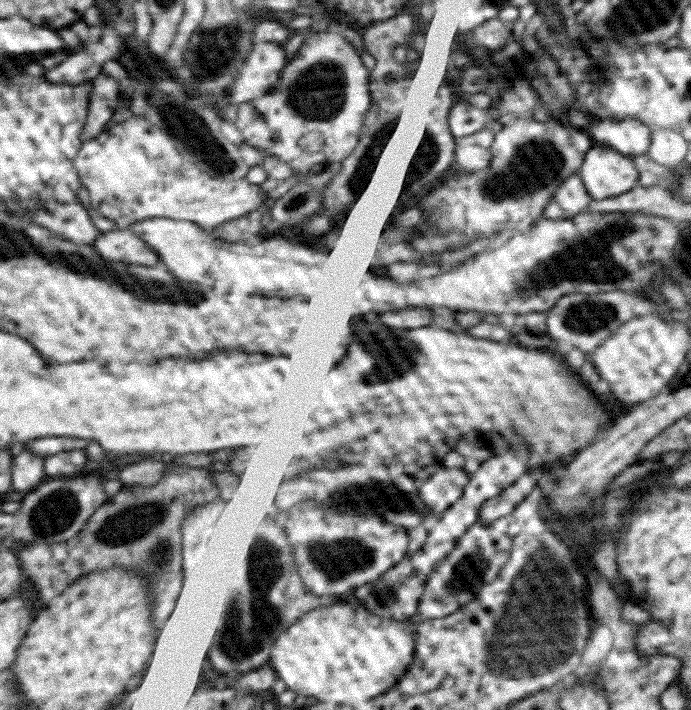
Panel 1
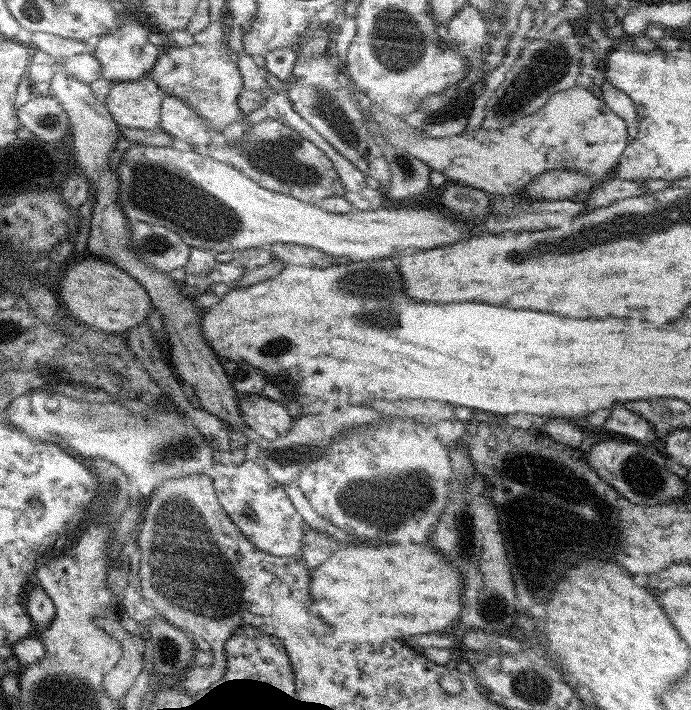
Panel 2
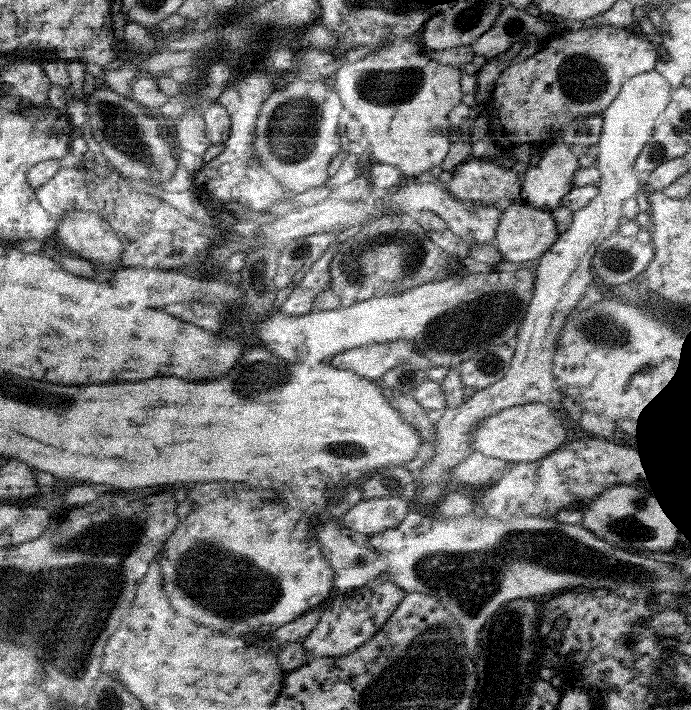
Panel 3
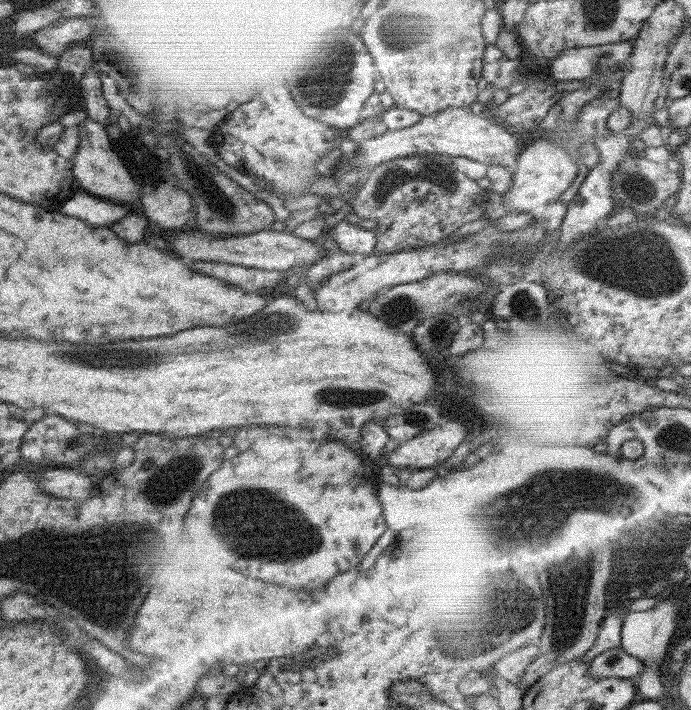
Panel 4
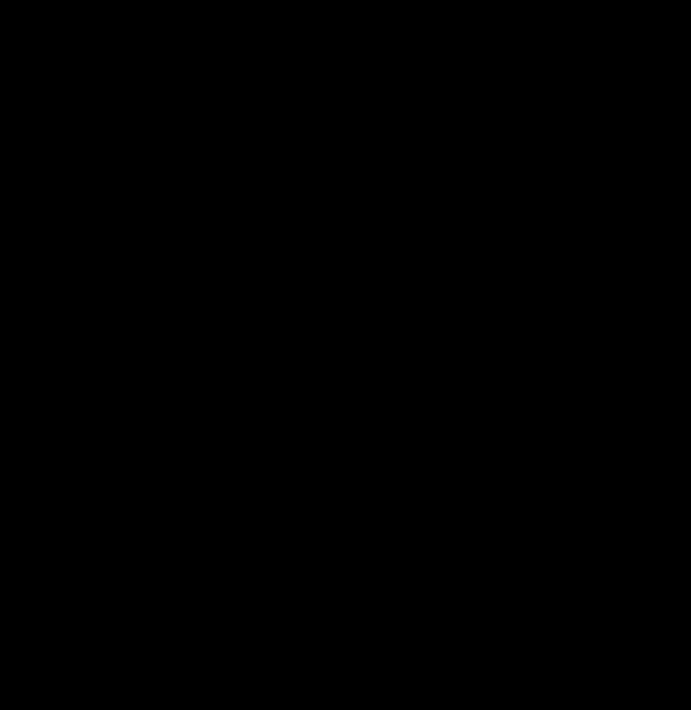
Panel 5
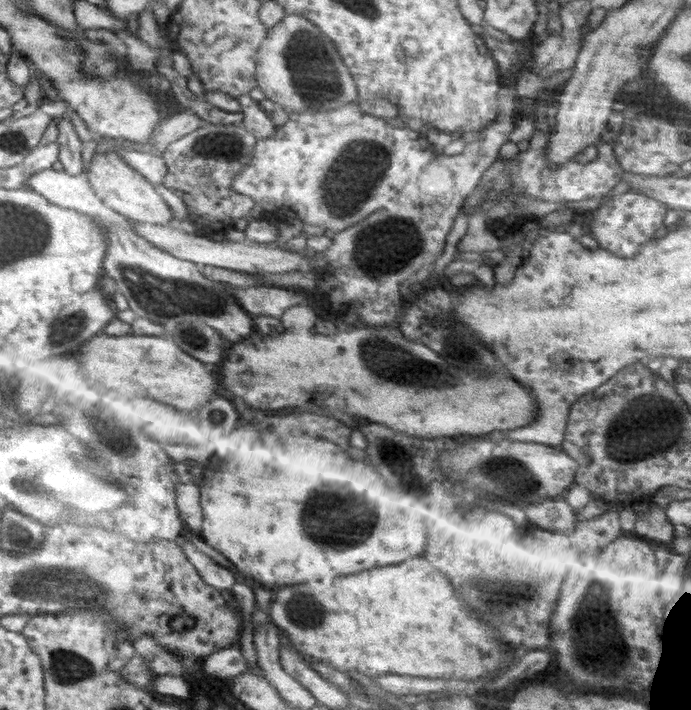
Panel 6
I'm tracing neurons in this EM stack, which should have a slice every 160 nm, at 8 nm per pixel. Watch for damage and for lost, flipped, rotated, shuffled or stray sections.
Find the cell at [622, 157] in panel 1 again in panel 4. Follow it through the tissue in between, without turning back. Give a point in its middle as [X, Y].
[543, 171]

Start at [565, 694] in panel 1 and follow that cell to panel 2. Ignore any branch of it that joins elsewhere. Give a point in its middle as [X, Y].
[116, 682]

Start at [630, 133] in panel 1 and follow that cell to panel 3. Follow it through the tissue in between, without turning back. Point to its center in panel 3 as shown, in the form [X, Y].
[544, 186]

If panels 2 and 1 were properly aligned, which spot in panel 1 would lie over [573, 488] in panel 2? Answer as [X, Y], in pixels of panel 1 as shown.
[121, 525]

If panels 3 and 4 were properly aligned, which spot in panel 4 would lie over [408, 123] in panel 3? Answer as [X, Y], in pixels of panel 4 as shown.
[432, 66]

